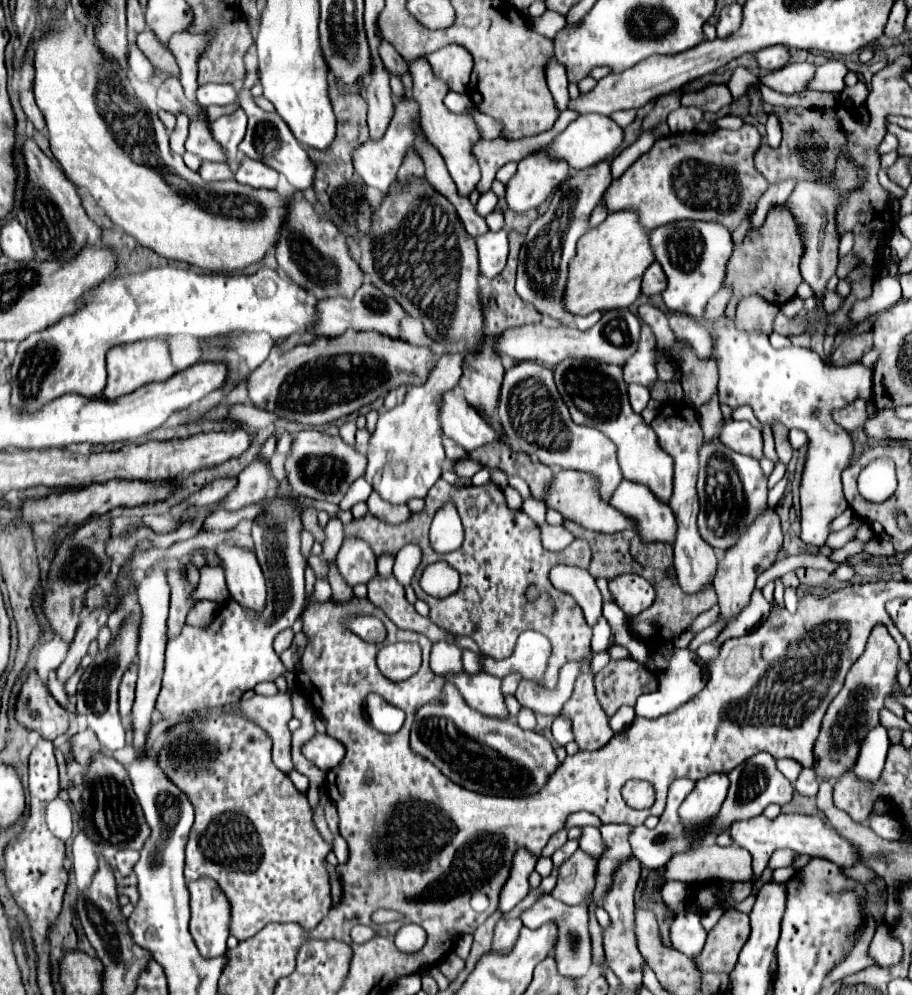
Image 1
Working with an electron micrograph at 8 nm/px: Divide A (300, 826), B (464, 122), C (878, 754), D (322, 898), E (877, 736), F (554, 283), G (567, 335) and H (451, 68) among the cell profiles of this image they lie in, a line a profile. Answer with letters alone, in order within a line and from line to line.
A D
B
C E
F
G
H

